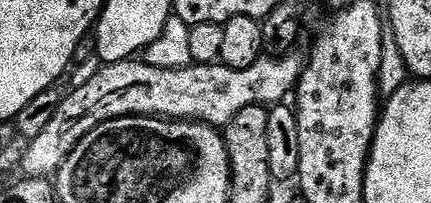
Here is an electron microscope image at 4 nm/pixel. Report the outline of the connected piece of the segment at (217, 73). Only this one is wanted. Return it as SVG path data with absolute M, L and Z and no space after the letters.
M294 52L284 54L281 58L271 58L262 56L251 68L236 70L224 64L196 65L180 67L178 70L168 70L167 68L151 67L145 60L128 60L119 63L102 65L95 71L82 86L74 88L70 94L66 93L59 104L59 112L55 112L55 120L39 132L28 143L25 155L21 158L21 174L26 178L48 178L52 179L61 165L71 156L71 152L99 124L110 122L116 118L131 118L134 116L148 116L151 118L164 118L166 120L176 120L178 122L204 122L206 126L223 128L243 108L252 106L263 106L272 108L284 103L285 98L294 93L298 80L301 79L303 69L303 58L300 53Z

